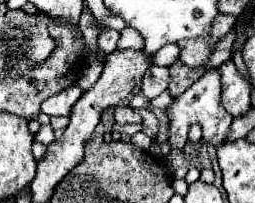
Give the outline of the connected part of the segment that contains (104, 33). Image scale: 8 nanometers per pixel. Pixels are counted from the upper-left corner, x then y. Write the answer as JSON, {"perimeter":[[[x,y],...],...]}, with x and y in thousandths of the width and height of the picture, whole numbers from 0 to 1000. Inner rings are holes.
{"perimeter":[[[400,138],[392,177],[384,177],[384,236],[400,266],[439,266],[455,246],[455,207],[471,187],[471,158],[439,148],[439,138]]]}

